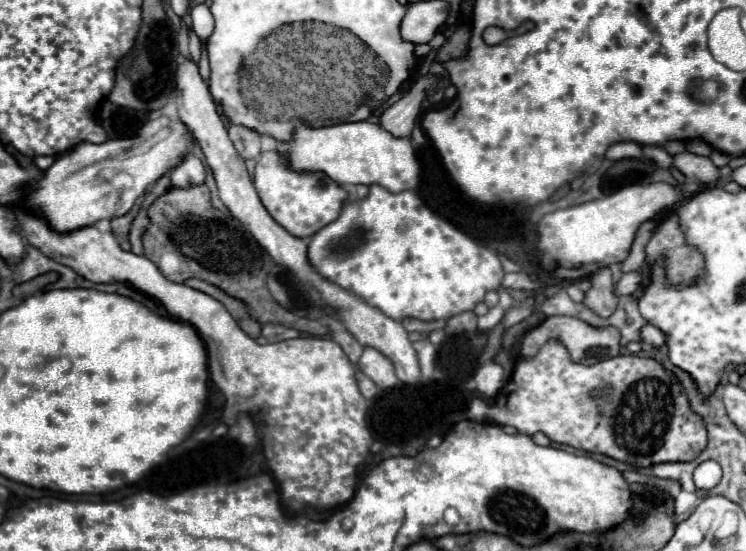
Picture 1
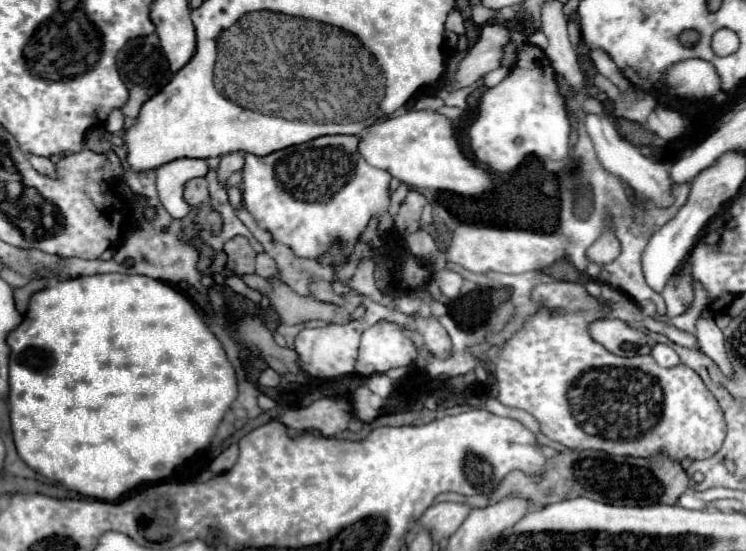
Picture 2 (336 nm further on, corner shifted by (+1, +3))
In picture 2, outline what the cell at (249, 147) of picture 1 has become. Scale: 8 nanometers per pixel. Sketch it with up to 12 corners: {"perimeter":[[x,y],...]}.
{"perimeter":[[241,154],[223,156],[217,180],[225,188],[227,178],[243,168]]}

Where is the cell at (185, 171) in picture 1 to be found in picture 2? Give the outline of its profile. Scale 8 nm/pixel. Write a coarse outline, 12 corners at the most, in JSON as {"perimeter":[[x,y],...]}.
{"perimeter":[[179,158],[157,168],[159,200],[173,218],[191,210],[185,182],[207,162]]}

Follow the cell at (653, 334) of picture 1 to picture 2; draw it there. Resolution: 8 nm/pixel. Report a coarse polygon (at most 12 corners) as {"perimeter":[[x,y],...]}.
{"perimeter":[[657,344],[651,356],[663,368],[681,364],[679,354],[667,344]]}

